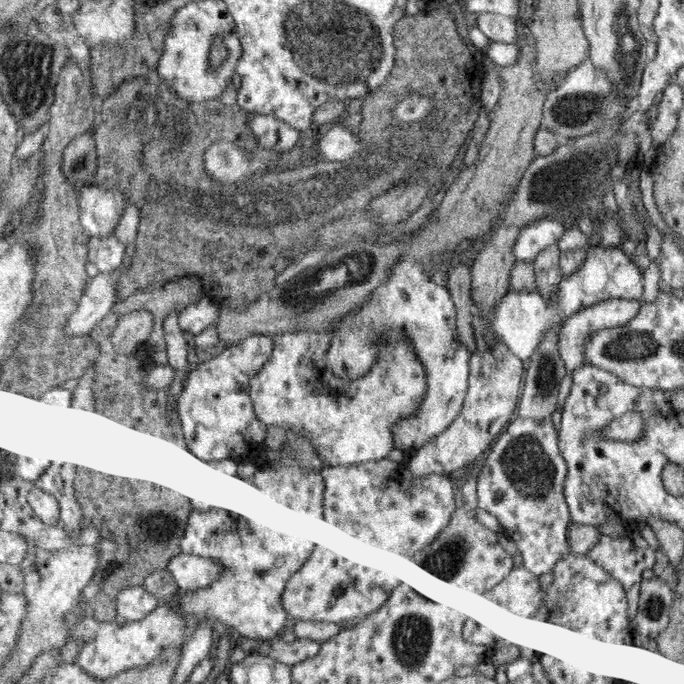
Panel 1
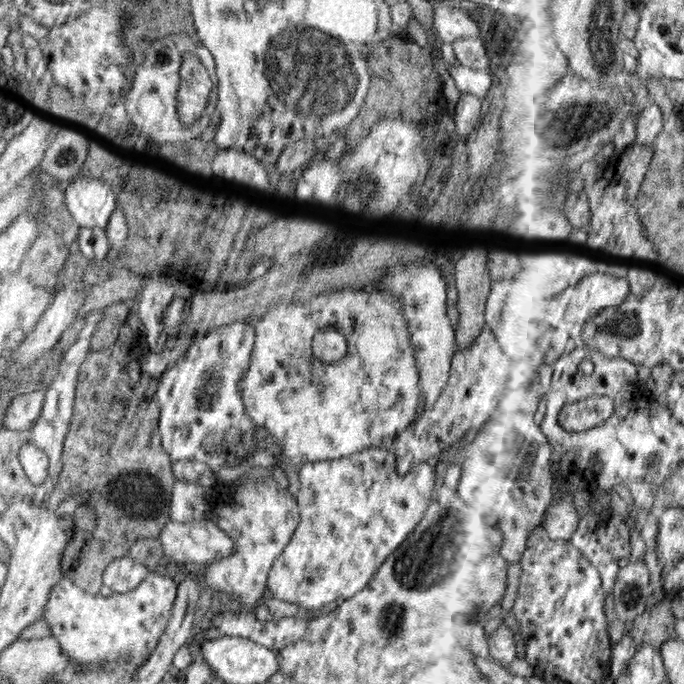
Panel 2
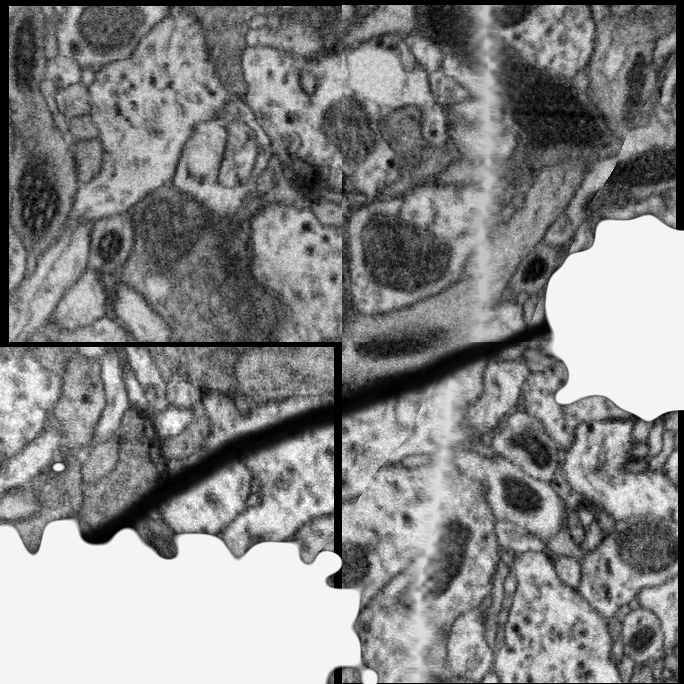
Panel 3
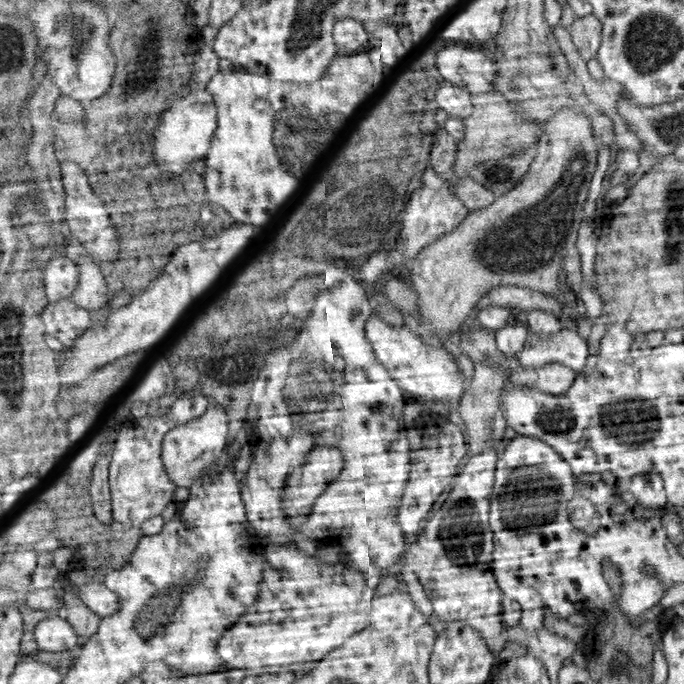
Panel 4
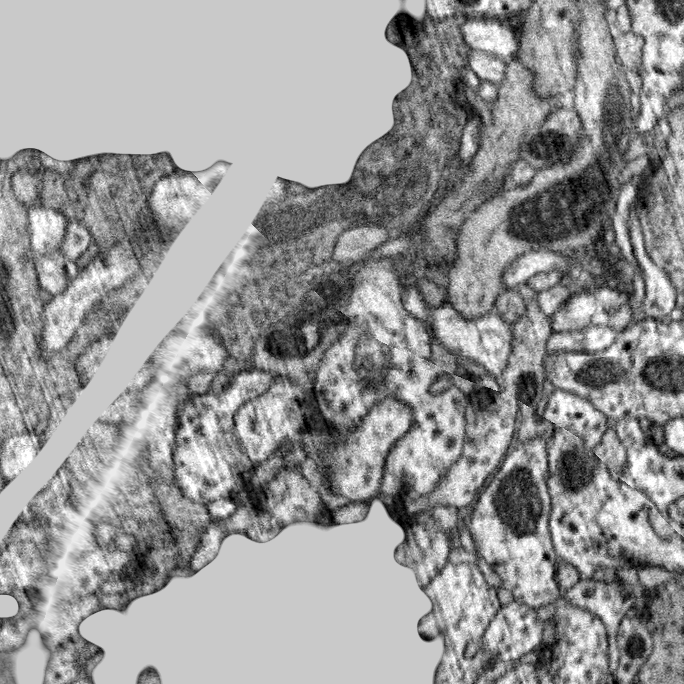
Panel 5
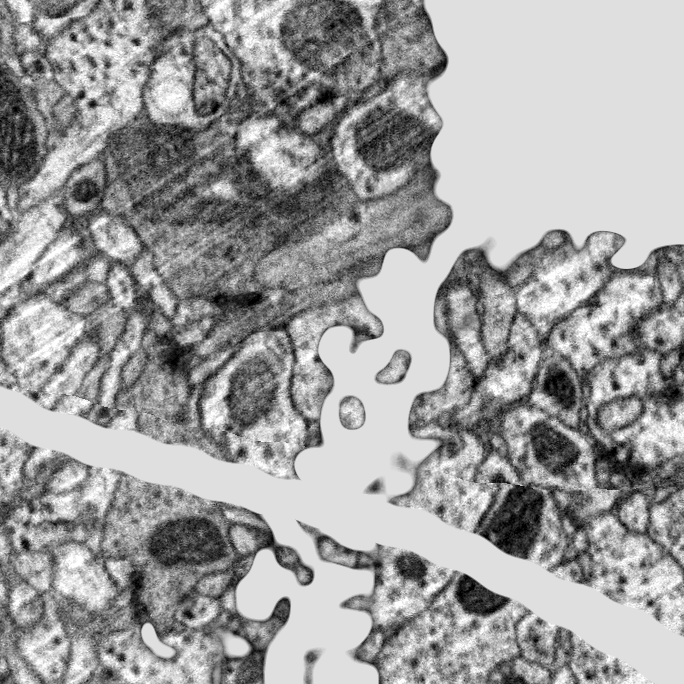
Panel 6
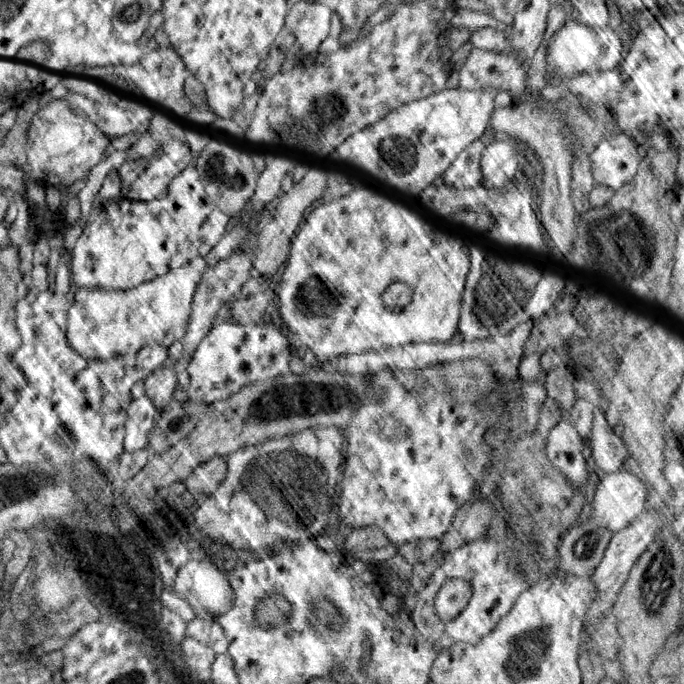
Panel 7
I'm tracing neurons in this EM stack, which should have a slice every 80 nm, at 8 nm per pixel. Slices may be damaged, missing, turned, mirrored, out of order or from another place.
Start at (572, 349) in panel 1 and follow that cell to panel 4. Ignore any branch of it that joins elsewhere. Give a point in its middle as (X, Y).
(555, 381)

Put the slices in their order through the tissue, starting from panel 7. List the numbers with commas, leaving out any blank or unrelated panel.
7, 3, 6, 2, 1, 5, 4

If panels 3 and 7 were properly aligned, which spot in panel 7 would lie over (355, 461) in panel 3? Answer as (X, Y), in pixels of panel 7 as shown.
(366, 223)

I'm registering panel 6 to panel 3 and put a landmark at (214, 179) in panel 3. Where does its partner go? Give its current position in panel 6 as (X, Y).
(186, 112)

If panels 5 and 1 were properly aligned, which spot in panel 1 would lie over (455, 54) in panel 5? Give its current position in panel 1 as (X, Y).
(471, 21)

